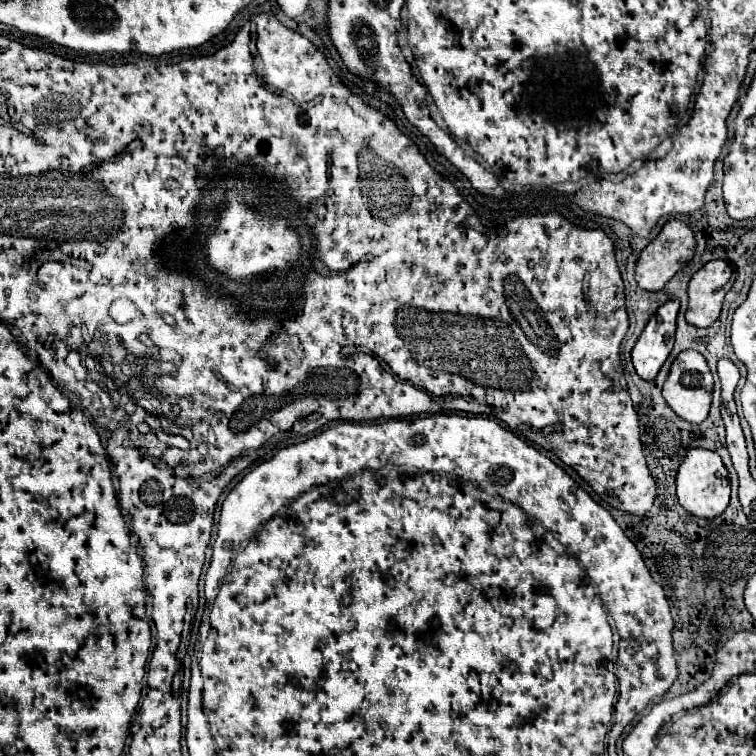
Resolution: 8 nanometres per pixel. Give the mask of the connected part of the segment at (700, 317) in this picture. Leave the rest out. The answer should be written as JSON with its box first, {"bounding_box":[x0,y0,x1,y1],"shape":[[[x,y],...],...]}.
{"bounding_box":[685,261,735,327],"shape":[[[709,261],[689,281],[689,307],[685,319],[693,327],[709,327],[717,321],[725,293],[735,281],[729,261]]]}

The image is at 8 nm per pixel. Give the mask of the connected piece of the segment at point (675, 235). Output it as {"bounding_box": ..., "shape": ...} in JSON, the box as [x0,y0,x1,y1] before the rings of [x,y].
{"bounding_box":[635,219,695,291],"shape":[[[671,219],[663,225],[663,231],[643,249],[639,261],[637,261],[637,273],[635,279],[639,283],[639,287],[647,289],[647,291],[659,291],[665,287],[665,283],[679,273],[695,255],[695,235],[691,231],[691,227],[679,219]]]}

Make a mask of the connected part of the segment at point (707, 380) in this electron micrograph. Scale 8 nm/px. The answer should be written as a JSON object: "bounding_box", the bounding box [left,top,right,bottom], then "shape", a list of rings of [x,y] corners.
{"bounding_box":[663,351,713,423],"shape":[[[683,351],[679,357],[673,361],[669,377],[663,385],[663,399],[667,405],[685,421],[689,423],[703,423],[709,415],[709,405],[711,405],[711,393],[713,393],[713,377],[707,367],[707,361],[701,353],[697,351]]]}

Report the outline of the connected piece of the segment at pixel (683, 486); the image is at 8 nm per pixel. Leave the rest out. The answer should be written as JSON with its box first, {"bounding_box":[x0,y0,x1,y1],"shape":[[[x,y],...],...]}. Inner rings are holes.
{"bounding_box":[677,449,729,519],"shape":[[[691,449],[677,471],[677,499],[681,507],[695,517],[713,519],[721,515],[729,505],[729,477],[721,457],[709,449]]]}

